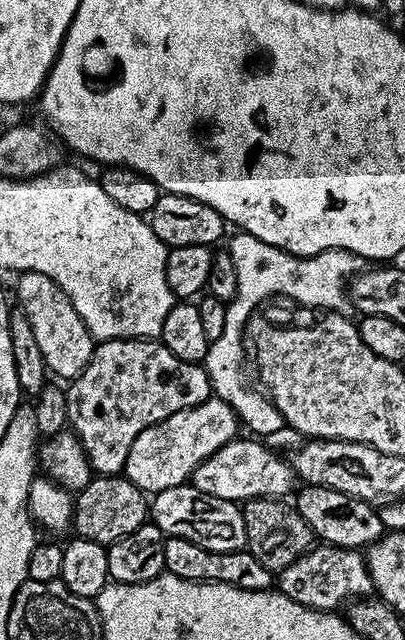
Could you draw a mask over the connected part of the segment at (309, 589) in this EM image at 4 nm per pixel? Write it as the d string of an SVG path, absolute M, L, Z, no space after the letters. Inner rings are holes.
M315 545L305 554L299 555L297 561L285 565L285 569L278 572L277 590L285 597L297 601L297 605L318 611L335 611L348 601L358 601L370 596L375 591L375 586L362 550Z

